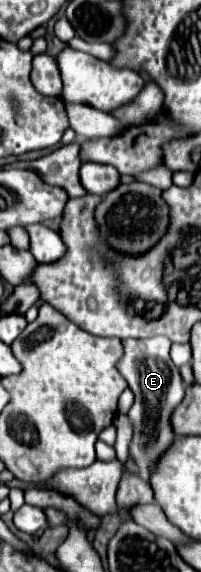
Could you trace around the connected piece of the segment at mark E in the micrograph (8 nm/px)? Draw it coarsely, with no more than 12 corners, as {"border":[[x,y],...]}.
{"border":[[165,337],[123,339],[139,477],[173,445],[185,383]]}

